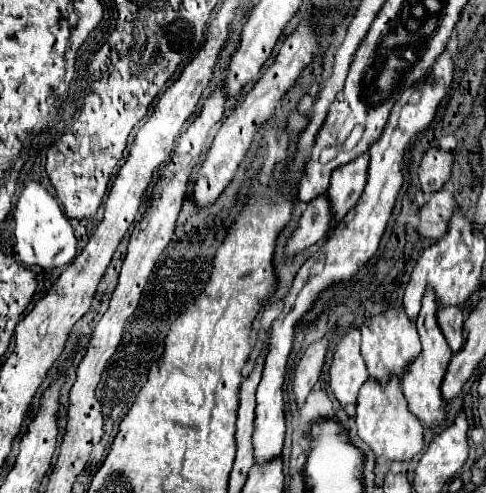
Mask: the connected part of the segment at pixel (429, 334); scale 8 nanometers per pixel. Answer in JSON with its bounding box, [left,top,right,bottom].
[401,287,453,427]

